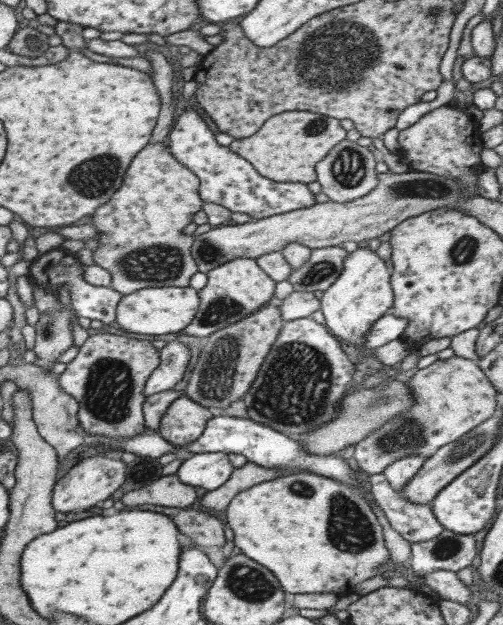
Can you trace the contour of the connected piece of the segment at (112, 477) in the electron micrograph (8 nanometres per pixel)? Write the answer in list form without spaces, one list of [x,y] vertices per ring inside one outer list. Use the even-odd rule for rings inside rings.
[[[93,456],[77,462],[60,477],[52,488],[51,506],[54,513],[68,513],[74,509],[88,509],[98,501],[111,497],[125,480],[125,463],[119,459],[109,459],[108,456]]]

